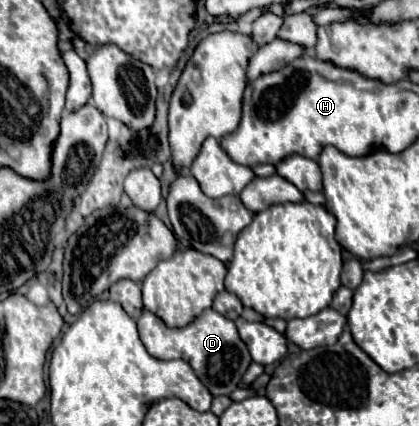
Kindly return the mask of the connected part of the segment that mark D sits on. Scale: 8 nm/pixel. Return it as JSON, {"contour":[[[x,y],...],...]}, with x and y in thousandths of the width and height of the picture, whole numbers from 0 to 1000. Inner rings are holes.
{"contour":[[[489,725],[461,758],[432,772],[408,772],[365,735],[341,730],[341,739],[327,749],[327,768],[332,768],[337,800],[360,838],[446,847],[461,862],[465,880],[484,894],[484,904],[513,932],[551,927],[570,908],[589,862],[599,857],[594,819],[575,800],[561,758],[523,739],[513,725]]]}

